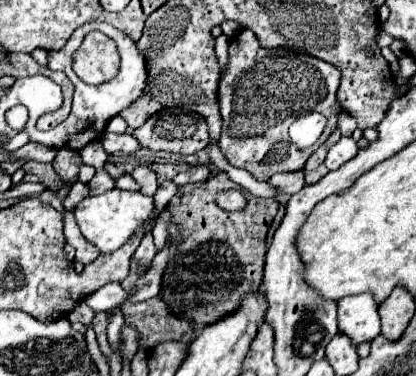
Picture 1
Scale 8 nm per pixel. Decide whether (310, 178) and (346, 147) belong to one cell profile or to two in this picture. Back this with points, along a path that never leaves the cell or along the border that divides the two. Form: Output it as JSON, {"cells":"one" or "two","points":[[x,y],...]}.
{"cells":"two","points":[[330,171],[325,166],[327,154],[329,153],[329,150],[339,141],[339,138],[341,138],[342,136]]}

